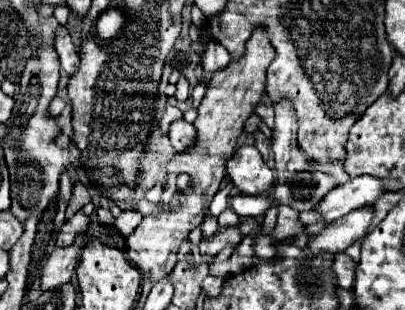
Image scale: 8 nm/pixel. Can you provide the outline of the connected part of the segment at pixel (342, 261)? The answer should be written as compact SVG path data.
M338 253L336 255L336 263L334 263L334 273L338 277L338 285L344 287L344 289L350 289L352 283L354 283L354 273L356 269L356 261L352 261L346 253Z

